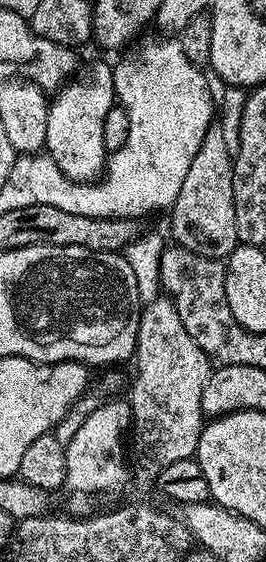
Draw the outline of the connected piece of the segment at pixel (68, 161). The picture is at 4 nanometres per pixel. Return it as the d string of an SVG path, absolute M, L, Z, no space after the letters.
M110 62L95 63L81 75L64 83L50 100L47 108L49 121L45 125L45 151L65 177L78 183L89 183L102 176L109 158L102 137L102 125L111 107L116 106L117 92L115 72Z

